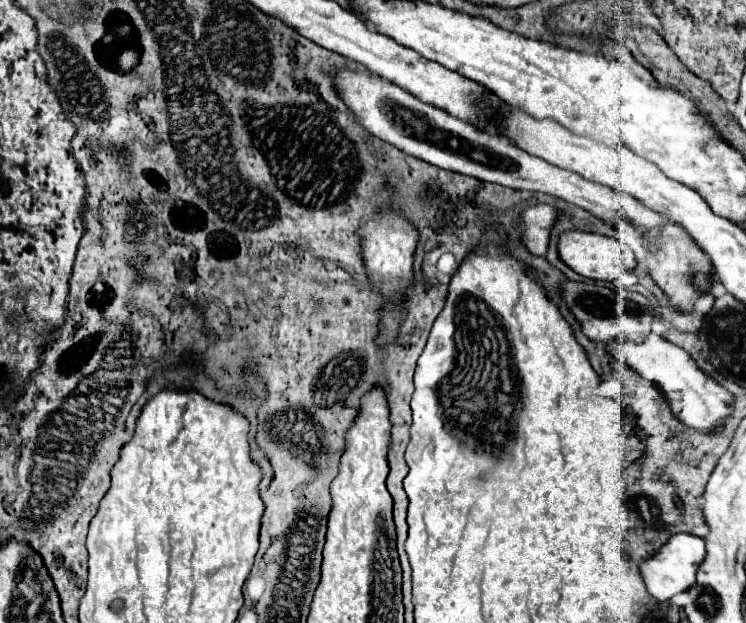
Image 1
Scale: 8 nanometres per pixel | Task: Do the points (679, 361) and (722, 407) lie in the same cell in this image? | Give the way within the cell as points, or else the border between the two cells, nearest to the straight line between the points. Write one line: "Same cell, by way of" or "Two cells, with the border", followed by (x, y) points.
Same cell, by way of (709, 397)

